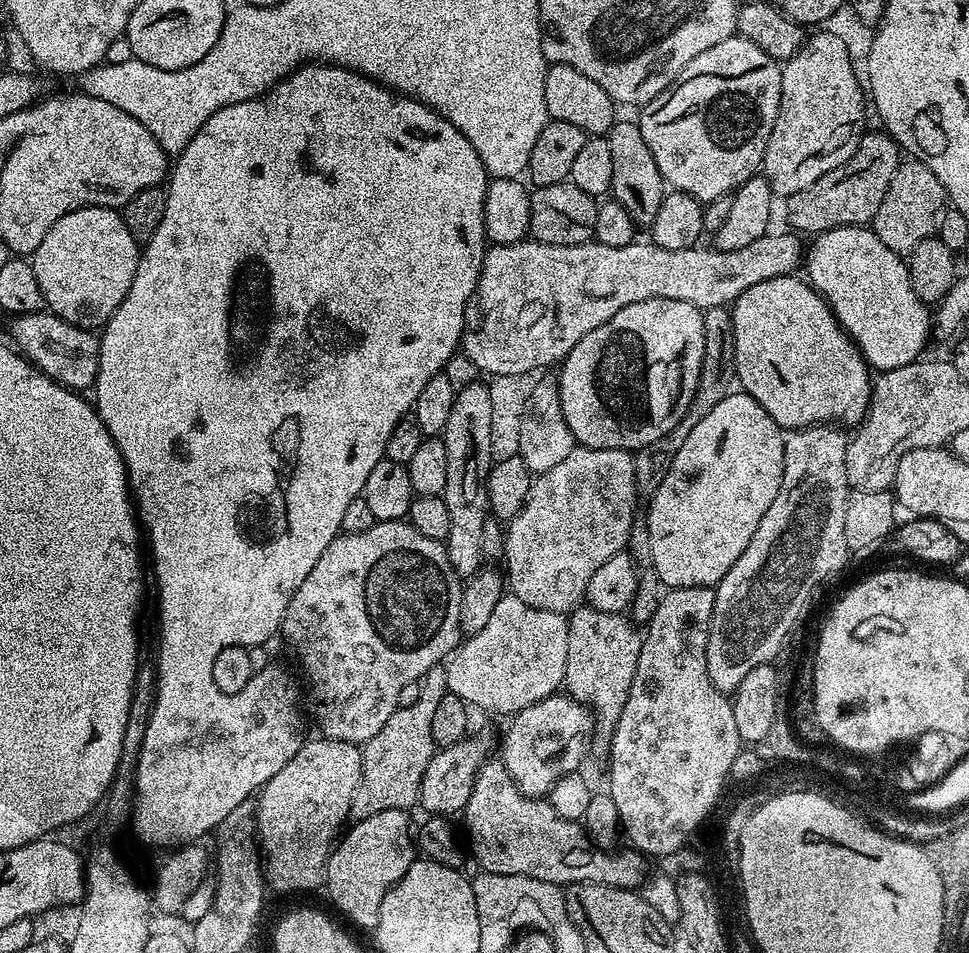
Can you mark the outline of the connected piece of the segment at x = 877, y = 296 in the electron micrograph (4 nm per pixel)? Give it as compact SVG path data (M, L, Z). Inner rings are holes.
M842 226L834 230L826 230L825 232L819 233L813 240L816 241L813 242L812 249L809 252L807 249L806 252L806 268L808 264L806 279L812 285L815 292L824 297L824 301L832 307L832 312L836 316L836 320L844 327L850 339L860 347L860 352L864 355L864 359L867 360L869 369L875 370L877 373L889 372L898 366L906 366L907 364L914 363L915 360L921 359L925 355L924 347L928 344L928 336L930 340L930 333L934 328L934 320L930 315L929 305L920 301L918 294L914 294L914 286L910 282L908 266L902 259L901 253L890 250L890 246L886 246L886 242L882 242L882 238L878 238L876 233L868 226Z

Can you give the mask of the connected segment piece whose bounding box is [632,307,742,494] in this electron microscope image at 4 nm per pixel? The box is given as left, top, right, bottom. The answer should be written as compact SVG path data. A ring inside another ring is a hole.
M727 307L722 308L705 308L703 309L704 317L702 318L702 370L698 378L698 386L694 390L694 398L678 426L670 430L670 434L662 434L658 442L650 442L650 446L642 446L635 449L632 461L634 462L634 474L636 475L636 491L640 494L651 494L658 490L662 478L666 478L666 470L670 470L670 462L674 462L674 454L682 450L682 442L702 422L702 418L722 398L730 398L730 394L738 394L742 391L740 379L738 378L738 366L736 365L736 347L734 346L734 322L732 313Z

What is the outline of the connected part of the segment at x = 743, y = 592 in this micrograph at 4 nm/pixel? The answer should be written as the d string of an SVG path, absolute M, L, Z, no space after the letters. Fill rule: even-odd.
M812 424L808 428L797 428L785 435L784 477L782 486L778 490L778 498L774 498L774 502L770 502L770 510L766 510L766 514L762 514L762 522L758 522L758 530L754 530L754 538L750 538L750 546L746 546L746 550L742 550L742 558L738 558L738 562L734 562L734 566L730 566L730 570L720 579L720 583L715 585L714 614L710 622L710 638L706 642L706 670L710 674L710 682L714 682L714 686L719 692L735 693L742 678L746 678L746 674L750 674L750 670L754 670L754 666L773 663L777 659L775 656L779 654L780 647L784 644L784 639L791 634L792 627L799 622L800 615L803 614L804 607L807 606L808 599L812 596L812 591L827 576L834 575L844 563L849 563L850 557L846 546L846 506L850 495L846 478L846 450L849 437L843 436L839 431L843 432L832 424Z

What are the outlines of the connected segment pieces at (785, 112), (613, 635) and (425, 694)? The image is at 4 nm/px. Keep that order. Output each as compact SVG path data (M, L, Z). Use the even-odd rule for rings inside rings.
M827 30L813 32L816 33L809 35L792 57L783 61L780 70L780 109L766 146L762 175L768 179L773 193L781 198L814 186L822 174L842 166L856 153L860 137L866 131L866 92L861 77L860 80L856 77L857 65L847 52L846 43Z
M580 606L568 616L568 649L563 687L567 695L590 709L594 721L594 744L601 750L609 747L612 731L616 729L616 723L622 714L622 706L626 702L634 678L641 639L641 629L636 627L627 615L619 612L603 612Z
M431 680L423 681L422 692L413 705L396 708L382 729L362 746L363 773L349 812L355 821L384 810L408 810L419 801L422 775L436 751L431 733L436 696Z

